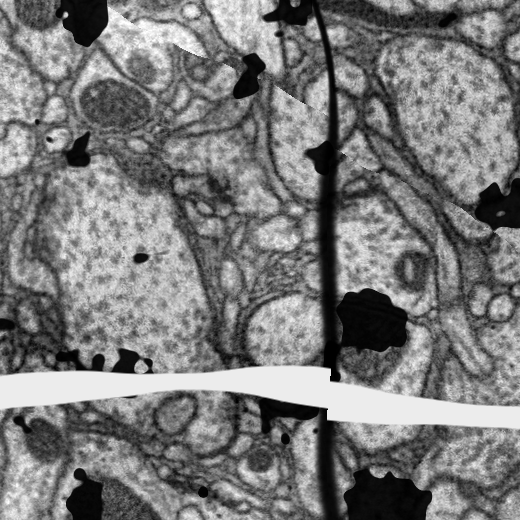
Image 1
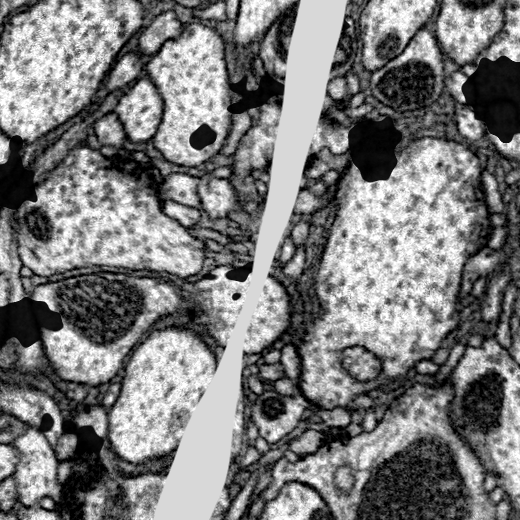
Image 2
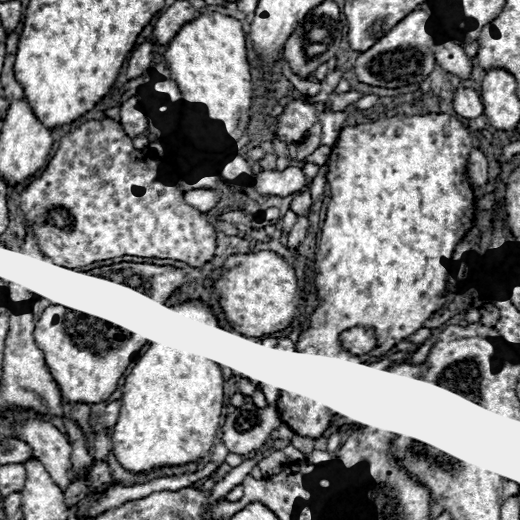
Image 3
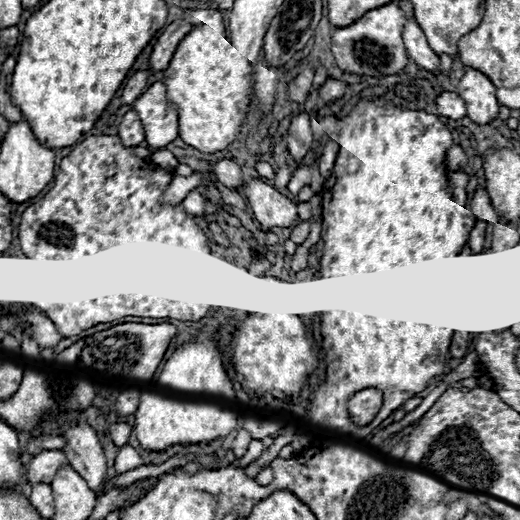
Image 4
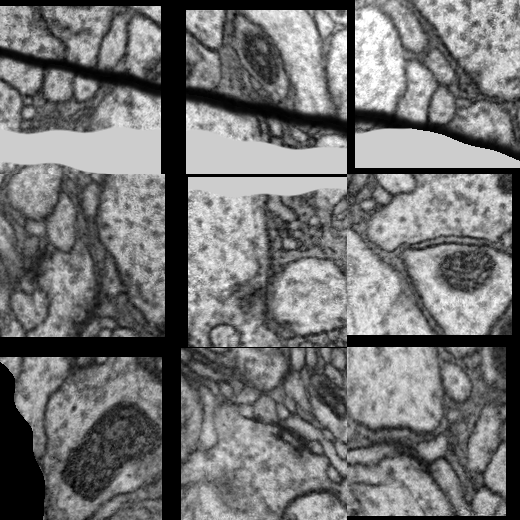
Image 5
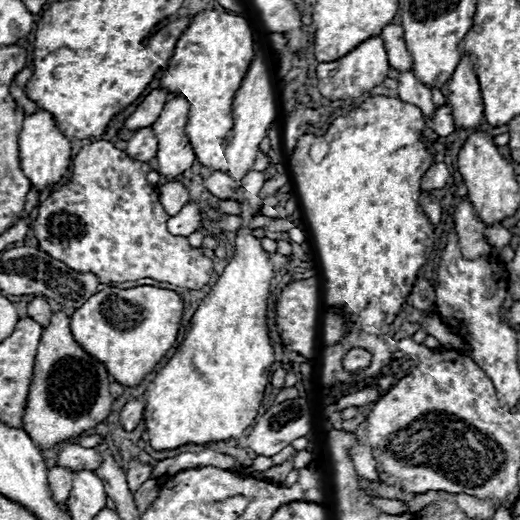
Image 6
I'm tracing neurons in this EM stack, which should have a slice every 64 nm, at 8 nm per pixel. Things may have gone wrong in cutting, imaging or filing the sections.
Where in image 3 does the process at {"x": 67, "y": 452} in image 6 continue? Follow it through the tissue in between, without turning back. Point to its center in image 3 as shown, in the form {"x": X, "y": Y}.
{"x": 10, "y": 479}

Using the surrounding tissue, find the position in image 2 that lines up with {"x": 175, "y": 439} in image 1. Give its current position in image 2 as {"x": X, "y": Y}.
{"x": 354, "y": 389}

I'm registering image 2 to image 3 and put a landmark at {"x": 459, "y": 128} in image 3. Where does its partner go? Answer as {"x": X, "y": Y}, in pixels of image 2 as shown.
{"x": 466, "y": 150}

